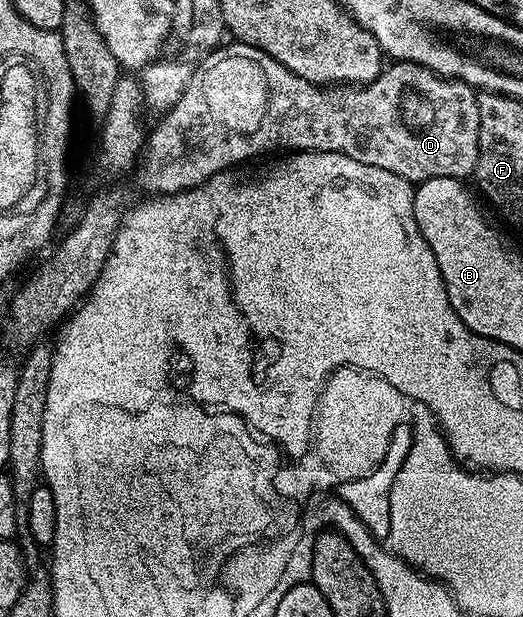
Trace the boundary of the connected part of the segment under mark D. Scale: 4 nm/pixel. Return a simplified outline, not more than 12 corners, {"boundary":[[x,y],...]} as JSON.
{"boundary":[[229,41],[142,150],[149,195],[263,150],[475,175],[478,94],[416,62],[315,86]]}

